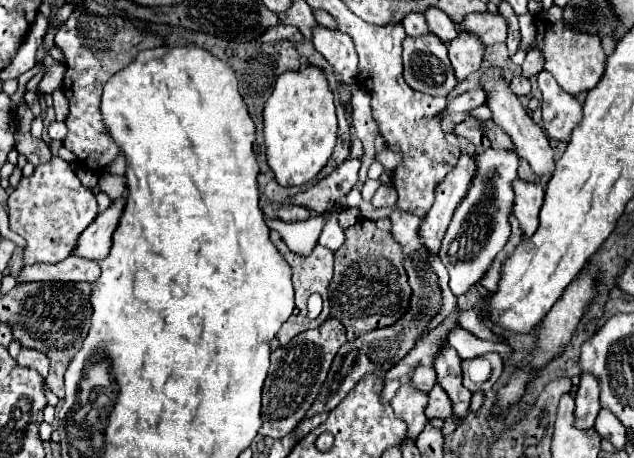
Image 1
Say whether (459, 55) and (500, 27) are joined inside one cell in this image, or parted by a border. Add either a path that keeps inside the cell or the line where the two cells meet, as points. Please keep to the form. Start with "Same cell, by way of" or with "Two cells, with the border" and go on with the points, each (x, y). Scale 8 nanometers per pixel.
Two cells, with the border (459, 30), (473, 31), (484, 42), (484, 45), (487, 46)

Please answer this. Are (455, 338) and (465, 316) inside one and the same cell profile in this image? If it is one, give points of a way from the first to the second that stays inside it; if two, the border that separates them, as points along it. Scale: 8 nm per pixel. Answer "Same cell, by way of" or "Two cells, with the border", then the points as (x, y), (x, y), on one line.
Two cells, with the border (458, 325), (462, 329), (465, 329), (466, 331), (472, 332), (474, 335), (477, 335), (479, 338), (495, 342), (499, 342), (501, 340)

